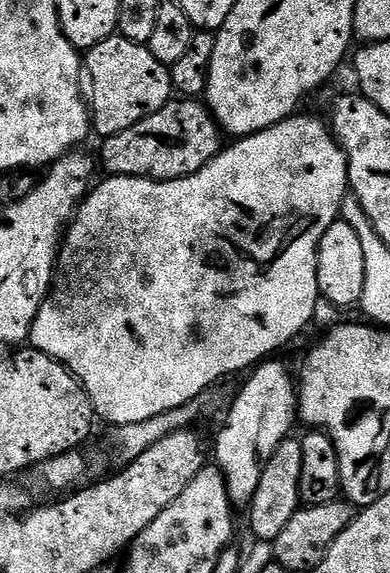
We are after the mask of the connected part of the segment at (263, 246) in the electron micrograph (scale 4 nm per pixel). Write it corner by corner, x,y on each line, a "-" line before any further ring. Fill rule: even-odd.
294,115
269,129
252,133
250,137
226,144
211,163
190,177
174,181
152,181
146,177
106,176
102,185
94,184
89,196
73,214
67,232
59,246
55,266
59,276
39,307
33,329
29,332
32,348
45,353
65,366
85,388
94,414
109,427
143,423
163,415
175,407
183,407
195,395
219,381
232,378
232,373
244,374
258,363
272,358
276,349
293,341
305,328
310,328
315,305
321,297
317,282
317,248
333,221
338,220
341,205
349,189
349,164
332,128
317,117

